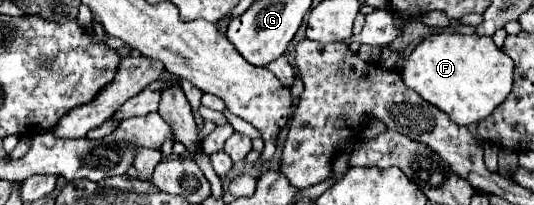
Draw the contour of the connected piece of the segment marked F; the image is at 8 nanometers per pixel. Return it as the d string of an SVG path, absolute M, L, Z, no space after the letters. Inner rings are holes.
M437 34L423 40L407 58L403 82L425 102L437 106L455 124L469 126L485 120L503 104L513 88L513 60L489 36Z

